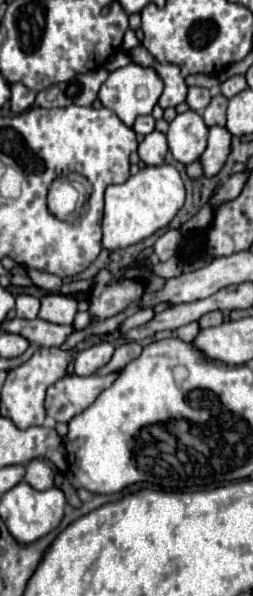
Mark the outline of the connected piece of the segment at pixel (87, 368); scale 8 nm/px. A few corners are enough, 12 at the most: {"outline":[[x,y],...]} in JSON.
{"outline":[[99,343],[73,361],[77,375],[93,375],[109,363],[115,347]]}

